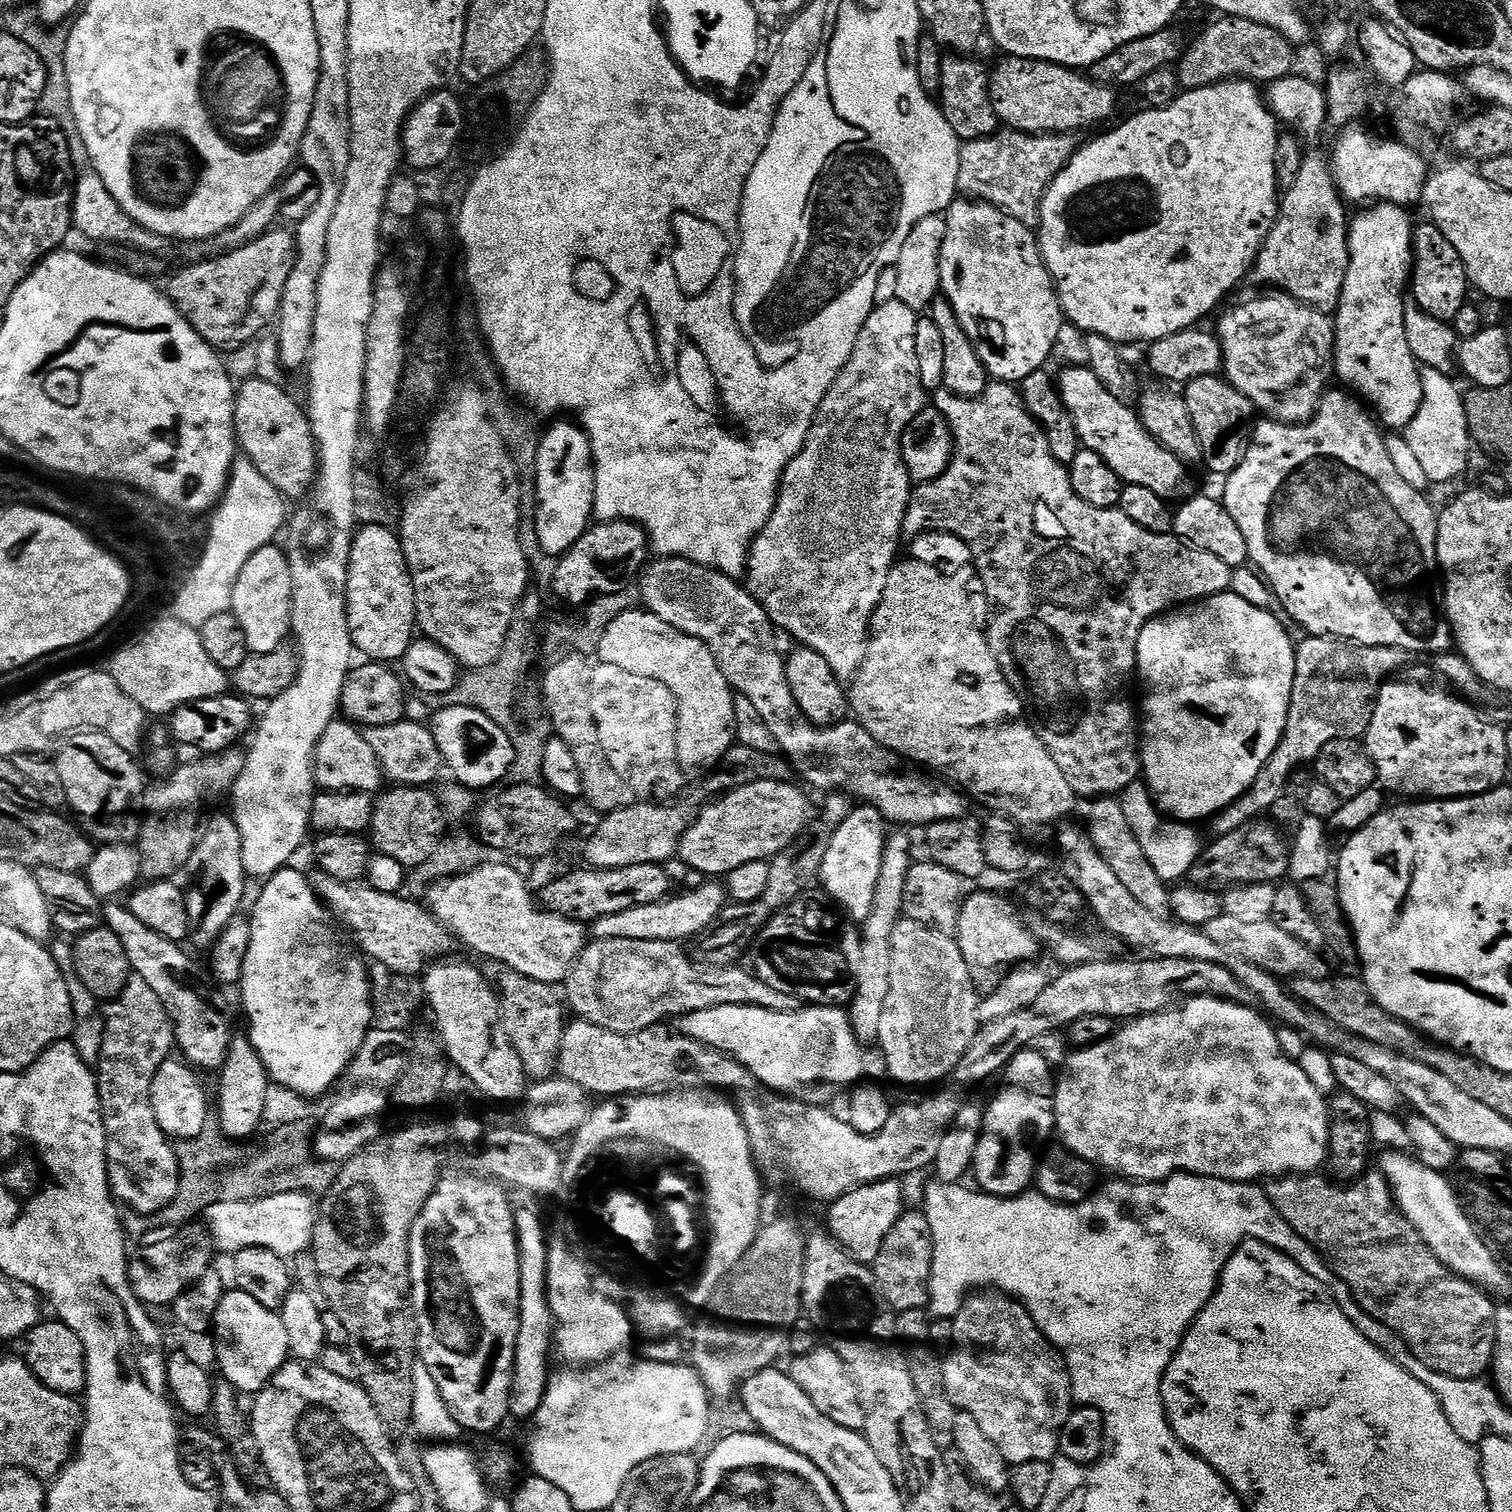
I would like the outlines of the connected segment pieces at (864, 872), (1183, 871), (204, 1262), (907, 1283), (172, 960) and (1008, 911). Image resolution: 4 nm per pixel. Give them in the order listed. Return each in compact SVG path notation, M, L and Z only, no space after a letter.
M867 806L853 807L850 818L842 822L842 826L836 828L835 834L830 838L828 849L824 854L824 861L820 867L819 883L824 884L824 888L829 892L829 897L833 901L837 898L848 898L850 911L847 915L852 918L867 918L870 910L874 906L874 886L878 882L878 874L882 870L882 854L886 843L885 825L882 823L880 812Z
M1142 780L1128 786L1127 790L1121 793L1119 801L1126 822L1130 825L1131 833L1138 840L1146 858L1149 859L1150 866L1157 871L1158 878L1162 878L1167 884L1174 884L1185 879L1199 863L1198 858L1200 856L1201 859L1204 852L1204 841L1202 842L1199 834L1193 829L1195 827L1164 816L1156 807L1147 784Z
M203 1231L187 1232L173 1235L176 1236L173 1240L160 1240L129 1259L128 1280L132 1283L134 1294L140 1299L141 1304L153 1309L160 1308L163 1304L172 1306L205 1271L213 1267L214 1252L209 1247L209 1237Z
M905 1211L894 1230L886 1234L886 1242L882 1242L882 1250L871 1269L884 1296L884 1304L893 1313L901 1314L929 1307L932 1291L932 1231L923 1211Z
M108 902L104 904L104 922L103 927L114 930L114 934L118 934L118 940L122 942L127 952L127 961L129 967L132 968L139 979L146 982L146 986L150 986L150 990L154 990L154 994L158 994L158 998L162 1002L162 1006L168 1012L168 1016L172 1019L172 1027L176 1029L176 1044L184 1053L183 1059L187 1061L193 1069L213 1068L219 1070L224 1067L224 1063L228 1058L228 1047L232 1044L234 1035L233 1029L228 1029L228 1020L204 997L204 991L207 990L209 981L206 979L206 972L199 968L186 953L183 952L181 945L177 941L170 938L162 938L162 934L158 934L158 930L150 930L150 926L145 926L139 918L134 918L134 914L129 910L127 903Z
M976 892L965 899L960 907L960 917L954 929L954 939L966 958L972 981L981 993L987 994L1000 985L1000 981L1017 966L1027 965L1036 955L1041 955L1042 945L1035 935L1024 929L1024 920L1004 896L991 896Z

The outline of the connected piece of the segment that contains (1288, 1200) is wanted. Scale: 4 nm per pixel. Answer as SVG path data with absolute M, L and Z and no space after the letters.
M1379 1170L1365 1171L1363 1176L1345 1183L1348 1184L1345 1188L1335 1188L1326 1177L1320 1175L1324 1174L1291 1175L1273 1179L1271 1183L1267 1185L1266 1191L1268 1193L1268 1200L1276 1207L1276 1213L1328 1263L1330 1271L1332 1271L1342 1283L1346 1286L1350 1286L1352 1297L1358 1302L1358 1306L1362 1306L1362 1310L1366 1310L1366 1314L1370 1314L1370 1318L1382 1322L1382 1326L1394 1330L1394 1334L1398 1334L1398 1338L1402 1338L1402 1342L1406 1342L1406 1346L1414 1354L1414 1358L1418 1358L1418 1362L1430 1366L1430 1370L1434 1370L1438 1374L1452 1376L1455 1380L1463 1380L1471 1377L1473 1374L1479 1373L1476 1372L1479 1368L1487 1369L1490 1364L1490 1334L1495 1333L1496 1330L1497 1305L1494 1303L1493 1297L1476 1287L1476 1285L1471 1284L1469 1280L1464 1280L1461 1276L1455 1276L1455 1274L1433 1254L1430 1250L1430 1246L1428 1246L1424 1239L1418 1234L1418 1230L1401 1214L1400 1207L1396 1205L1396 1198L1392 1194L1392 1187L1389 1186L1388 1179L1385 1178L1383 1172Z

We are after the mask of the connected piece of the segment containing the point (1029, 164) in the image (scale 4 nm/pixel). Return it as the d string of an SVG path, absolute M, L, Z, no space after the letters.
M1001 130L983 138L972 138L961 150L957 186L965 197L993 207L1013 216L1029 226L1040 219L1040 200L1052 180L1068 164L1078 147L1072 134L1031 134L1015 130Z

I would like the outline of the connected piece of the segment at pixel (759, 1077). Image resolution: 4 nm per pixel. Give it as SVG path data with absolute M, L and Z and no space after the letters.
M723 1004L714 1008L707 1008L704 1011L692 1012L691 1015L683 1017L682 1027L683 1035L688 1036L692 1040L697 1040L699 1044L704 1044L707 1048L713 1048L718 1052L724 1053L726 1056L732 1057L744 1069L752 1075L763 1087L769 1090L775 1090L780 1094L804 1094L807 1088L816 1088L819 1084L829 1084L832 1088L848 1088L859 1085L860 1080L868 1072L868 1052L860 1045L860 1040L856 1037L856 1032L852 1029L852 1020L844 1013L845 1009L840 1006L804 1006L798 1012L779 1012L778 1010L762 1010L758 1006L750 1006L749 1004Z

